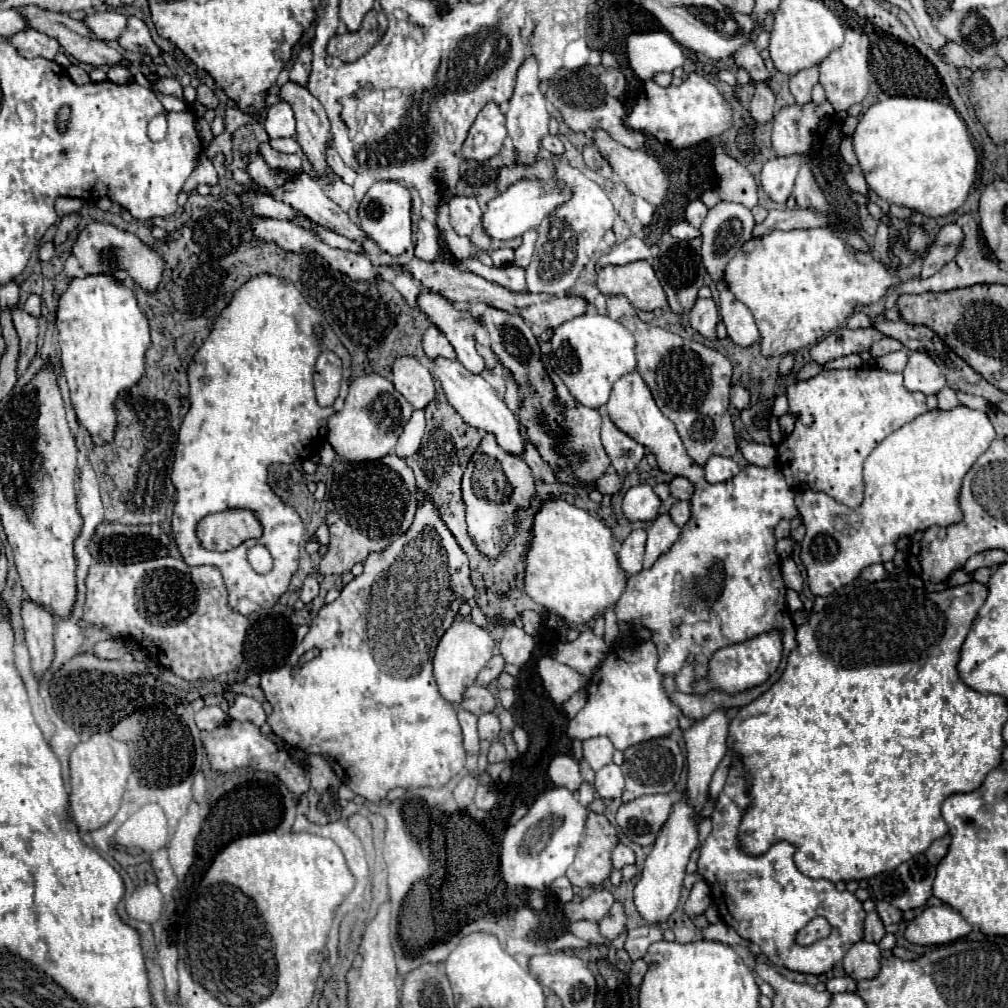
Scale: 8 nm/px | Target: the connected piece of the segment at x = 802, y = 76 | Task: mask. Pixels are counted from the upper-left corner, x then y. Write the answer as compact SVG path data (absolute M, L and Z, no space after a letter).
M817 67L803 69L795 77L791 77L791 93L797 105L805 105L811 101L811 89L817 83L817 77L819 77Z

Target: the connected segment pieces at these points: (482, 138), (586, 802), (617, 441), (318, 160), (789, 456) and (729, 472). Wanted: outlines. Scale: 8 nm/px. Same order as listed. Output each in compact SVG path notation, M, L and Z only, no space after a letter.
M487 103L471 125L461 153L465 159L487 161L499 153L505 137L505 115L495 103Z
M583 783L583 785L579 787L577 795L579 795L579 803L583 803L583 807L589 807L591 801L595 799L595 791L593 791L593 787L587 785L587 783Z
M603 415L601 439L603 439L603 447L611 459L611 465L615 467L619 477L629 475L645 455L645 447L639 445L637 441L633 441L623 431L619 431L607 415Z
M283 83L279 87L279 99L287 101L295 111L297 141L307 153L317 171L325 171L325 147L331 141L329 119L323 105L299 83Z
M879 367L821 371L817 377L799 381L797 385L789 387L787 399L789 413L797 415L797 423L793 433L777 445L777 467L793 489L821 491L847 507L859 507L863 501L863 461L869 457L869 453L887 435L929 411L923 393L905 391L903 375L889 373Z
M713 455L707 463L705 463L705 479L709 483L723 483L731 477L735 477L739 473L739 465L729 459L729 457L719 457L719 455Z

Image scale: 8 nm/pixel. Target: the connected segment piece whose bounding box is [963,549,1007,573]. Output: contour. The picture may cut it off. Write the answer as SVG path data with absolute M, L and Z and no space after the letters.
M991 549L991 551L983 551L983 553L977 553L973 555L971 559L967 559L967 563L963 565L963 571L965 573L973 573L975 569L981 569L981 567L993 567L993 565L1001 565L1007 561L1007 553L1001 551L1001 549Z

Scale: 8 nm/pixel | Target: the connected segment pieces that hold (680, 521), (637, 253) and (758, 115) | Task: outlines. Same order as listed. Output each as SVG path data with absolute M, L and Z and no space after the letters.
M675 501L673 507L669 509L669 517L671 521L677 525L677 527L683 527L689 517L691 517L691 511L689 511L689 501Z
M629 237L623 243L615 245L611 253L601 255L595 261L595 267L603 269L607 265L627 265L627 263L633 263L633 261L639 261L639 259L649 259L649 257L651 257L649 245L643 239Z
M755 83L755 95L749 103L749 115L755 123L769 123L773 119L773 103L775 97L767 83Z

